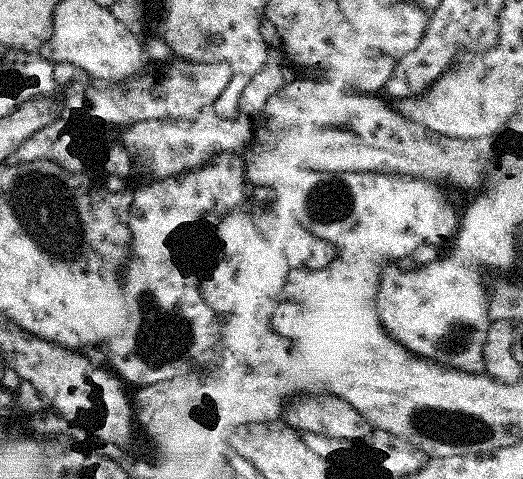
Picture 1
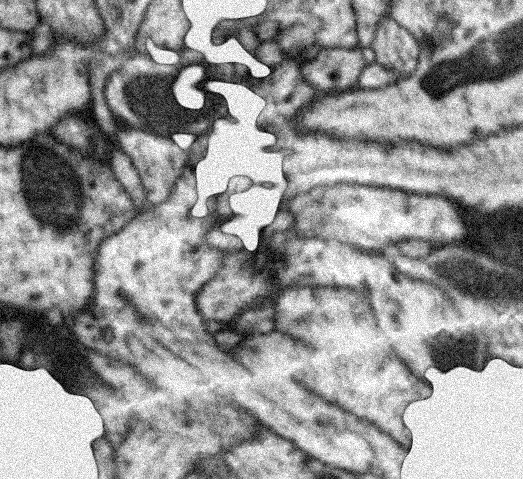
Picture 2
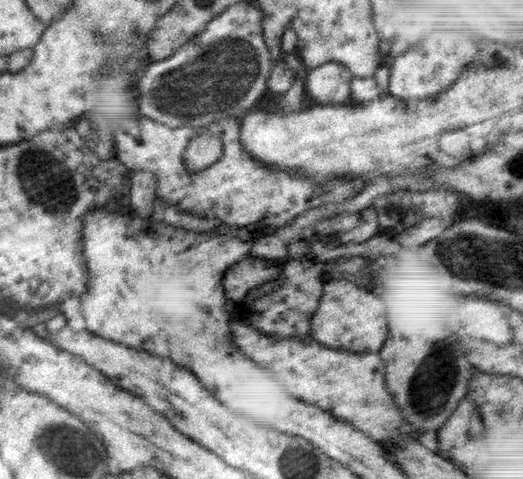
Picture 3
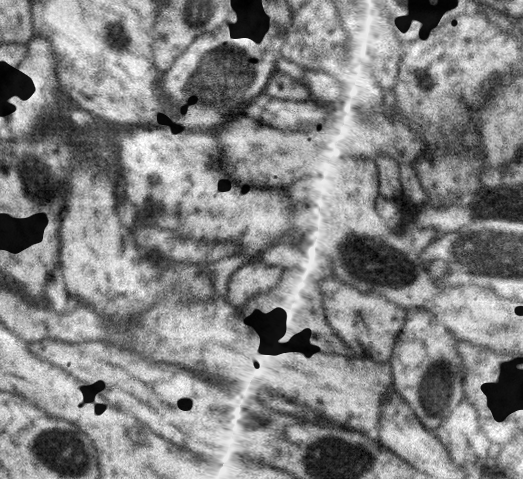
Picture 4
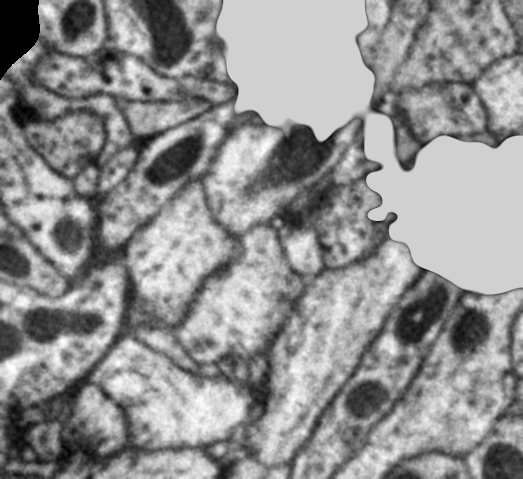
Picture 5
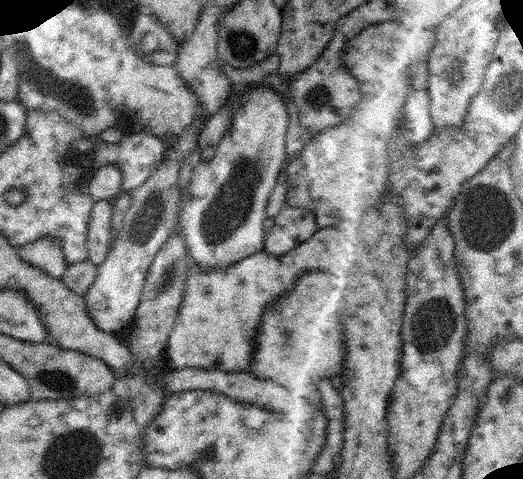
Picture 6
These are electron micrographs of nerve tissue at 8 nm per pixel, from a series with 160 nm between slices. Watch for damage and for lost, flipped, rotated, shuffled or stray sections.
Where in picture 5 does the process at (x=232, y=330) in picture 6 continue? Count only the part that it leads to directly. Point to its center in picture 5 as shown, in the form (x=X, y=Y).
(x=168, y=260)

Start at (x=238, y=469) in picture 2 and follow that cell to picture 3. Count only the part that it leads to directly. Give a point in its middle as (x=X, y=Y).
(x=294, y=467)

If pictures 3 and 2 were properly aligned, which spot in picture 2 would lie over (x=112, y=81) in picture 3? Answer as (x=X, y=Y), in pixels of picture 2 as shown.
(x=106, y=77)

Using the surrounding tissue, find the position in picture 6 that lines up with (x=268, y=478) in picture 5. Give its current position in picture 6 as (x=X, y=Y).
(x=379, y=441)

